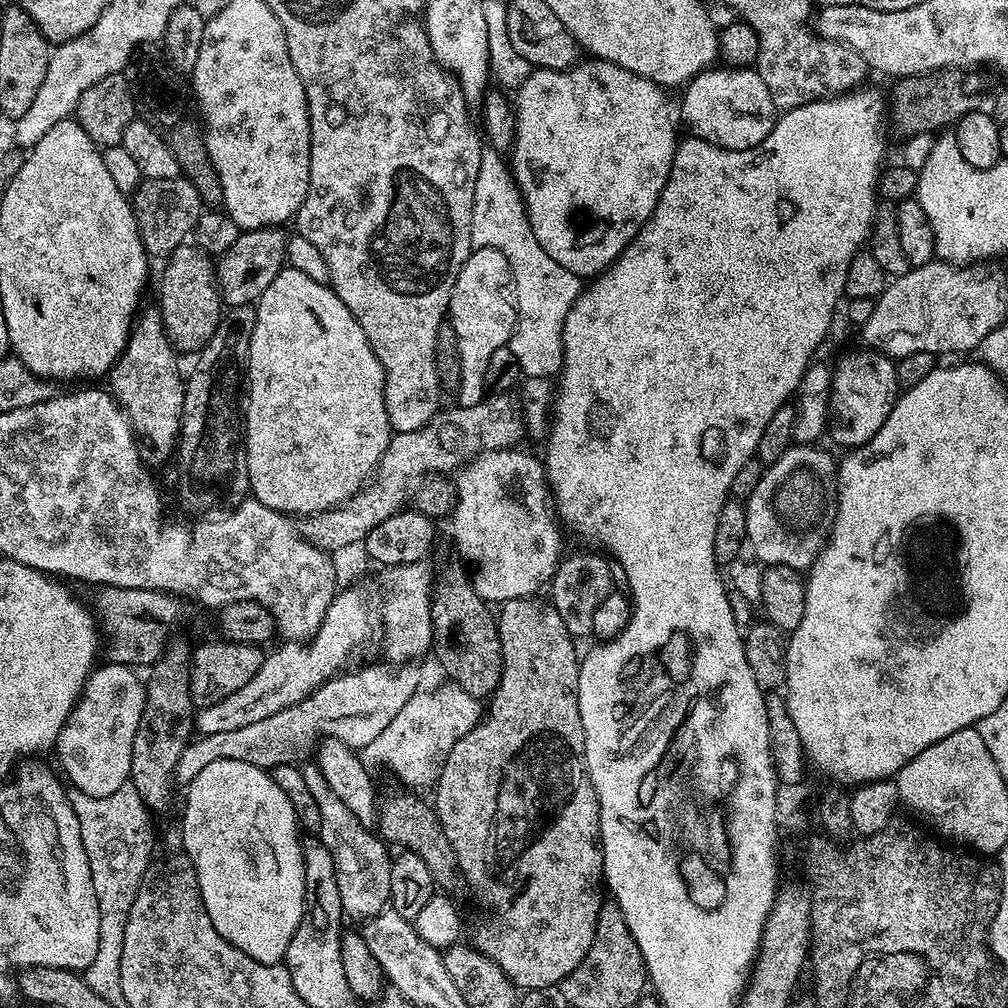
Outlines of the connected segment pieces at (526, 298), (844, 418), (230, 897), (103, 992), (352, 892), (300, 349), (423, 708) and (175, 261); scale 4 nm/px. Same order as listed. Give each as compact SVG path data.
M485 147L480 153L478 162L478 178L474 182L474 206L470 222L472 243L476 248L493 248L506 254L506 262L510 262L512 283L516 290L516 328L512 332L510 347L514 358L518 358L518 366L525 377L548 376L559 377L560 368L564 365L562 350L562 326L566 326L566 314L570 314L570 306L582 291L581 277L576 276L566 266L554 262L542 246L538 246L538 238L534 238L534 230L528 221L528 211L524 209L524 199L520 196L520 188L512 177L509 163L499 152Z
M867 346L861 352L848 352L837 364L832 374L832 393L828 403L828 432L830 440L841 444L844 450L860 448L886 422L890 410L896 404L898 385L893 357L885 356Z
M237 760L210 762L210 766L204 767L186 789L188 789L188 797L184 800L184 821L180 824L180 836L184 839L182 852L183 855L190 858L190 862L194 866L202 902L206 906L206 914L210 914L210 922L214 922L214 930L218 930L218 934L222 934L222 938L226 938L226 942L230 942L238 950L242 950L242 954L250 954L250 958L254 958L254 962L281 963L290 946L290 938L294 938L294 930L298 930L298 922L302 922L304 917L304 895L306 894L306 870L300 849L302 829L296 822L296 811L294 806L290 806L290 798L286 798L286 794L282 794L282 790L278 790L278 786L265 769L250 766L250 762L238 762Z
M129 783L118 786L114 794L106 798L94 798L72 788L68 793L74 814L78 814L78 830L82 834L82 846L90 862L90 878L94 882L94 894L98 898L98 951L94 962L84 969L84 981L106 1002L113 1006L124 1004L120 989L120 955L126 918L130 918L130 906L140 889L144 872L152 856L152 820L147 806L142 802L136 787Z
M312 762L307 764L303 765L302 771L306 778L306 787L310 794L314 794L318 810L322 813L322 826L318 835L334 858L334 874L338 878L338 894L342 894L345 917L353 916L357 922L366 921L389 907L393 853L388 853L389 845L372 828L358 822L349 807L330 790L317 765Z
M284 267L278 274L278 278L274 278L274 282L270 282L270 286L266 286L266 290L260 295L260 299L256 301L254 307L256 321L248 343L246 407L242 412L244 449L246 450L248 487L251 499L262 502L262 506L270 506L270 510L275 512L285 514L297 512L297 517L300 518L311 516L313 512L325 512L327 508L339 508L341 504L346 503L353 494L364 487L366 481L376 471L378 462L394 435L392 424L388 421L386 414L382 366L378 362L370 342L366 342L366 334L362 334L362 326L358 326L354 314L350 314L350 310L346 310L342 298L338 298L338 294L332 291L328 284L314 282L314 278L310 278L310 274L302 274L302 270Z
M448 682L434 690L419 689L398 712L374 742L360 755L370 768L388 768L408 786L428 785L435 779L439 766L449 750L470 732L484 716L484 706L477 697Z
M185 242L163 261L164 269L160 272L160 317L164 320L164 332L172 342L173 348L181 353L199 353L213 343L222 319L222 297L216 287L216 265L213 257L192 242Z

